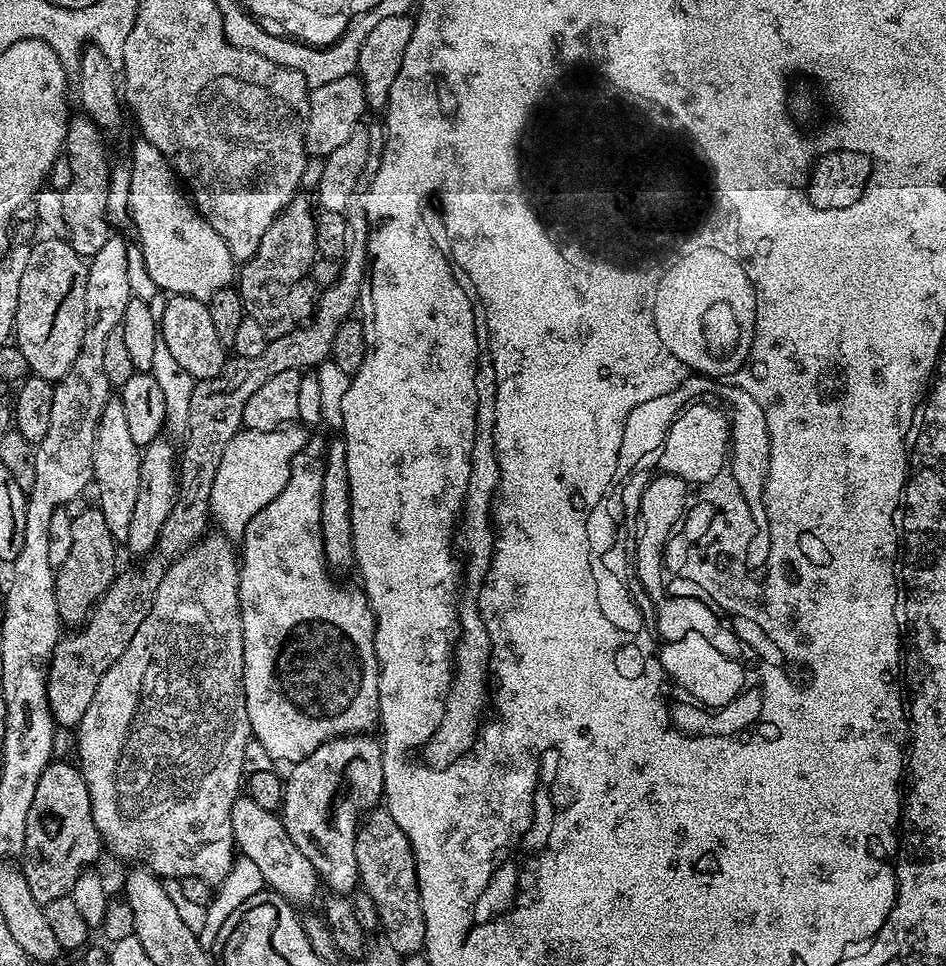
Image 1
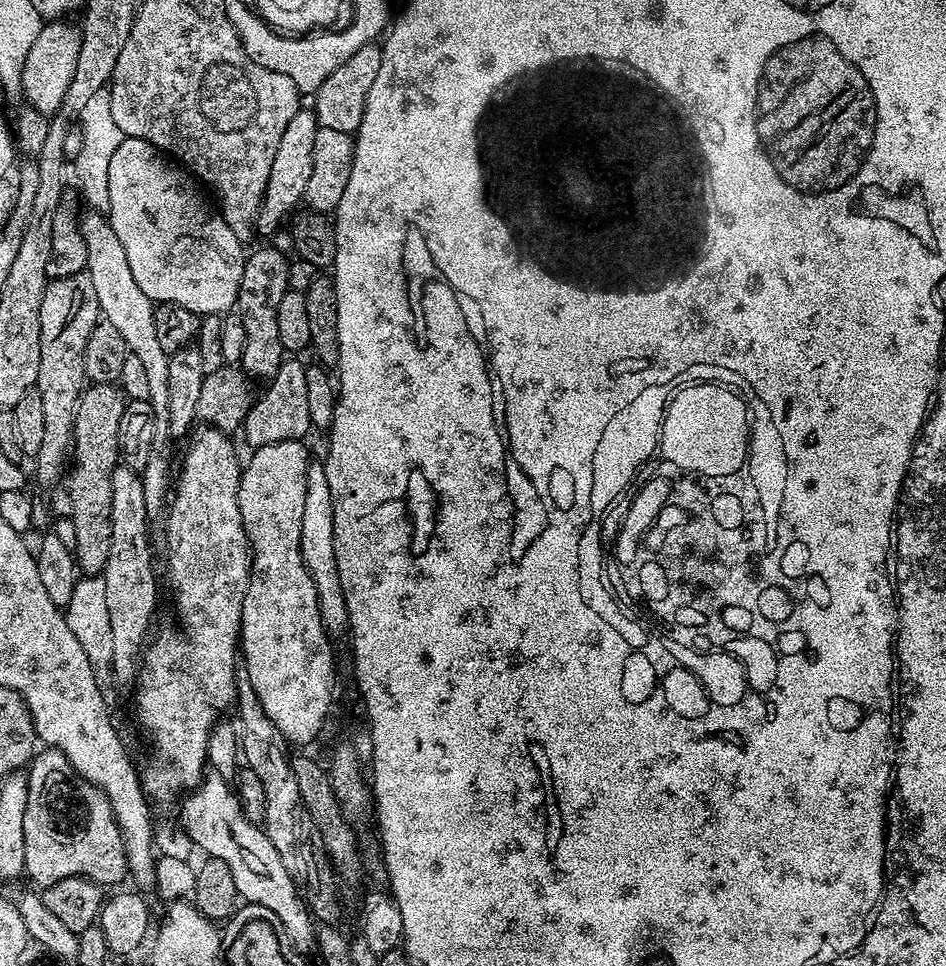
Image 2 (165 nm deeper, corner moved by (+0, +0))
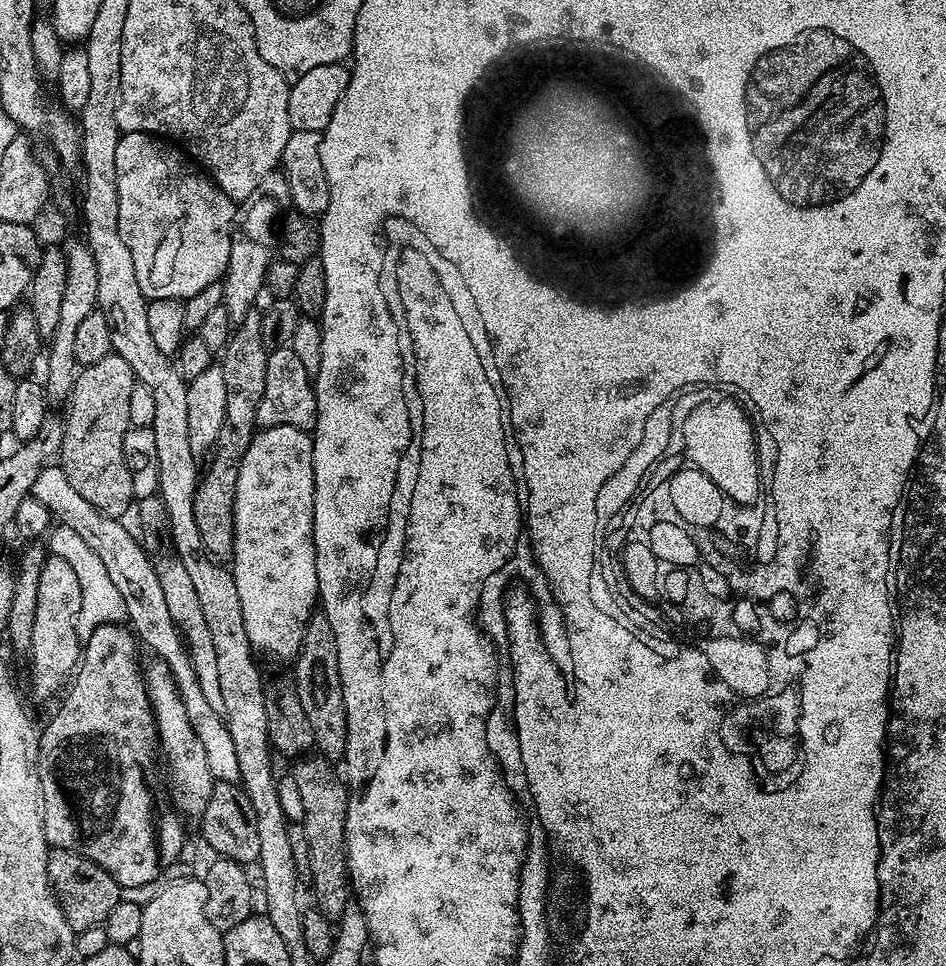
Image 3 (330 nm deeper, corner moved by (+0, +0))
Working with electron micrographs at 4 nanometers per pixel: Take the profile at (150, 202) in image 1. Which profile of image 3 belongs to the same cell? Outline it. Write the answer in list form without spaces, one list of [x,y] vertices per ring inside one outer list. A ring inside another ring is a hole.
[[[125,132],[118,142],[118,234],[130,250],[144,299],[189,300],[223,277],[230,262],[237,205],[179,147],[149,132]]]

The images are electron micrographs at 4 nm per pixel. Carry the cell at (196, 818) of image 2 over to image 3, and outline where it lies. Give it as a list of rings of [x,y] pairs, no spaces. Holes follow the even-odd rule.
[[[155,658],[143,665],[144,685],[148,691],[148,701],[152,707],[152,716],[156,719],[156,740],[158,748],[164,751],[168,759],[168,772],[172,775],[172,800],[175,811],[185,817],[199,818],[204,815],[206,802],[210,802],[212,785],[210,766],[206,762],[206,749],[198,742],[198,734],[194,734],[194,726],[190,726],[190,718],[186,714],[186,706],[182,706],[182,698],[176,689],[174,678],[166,666],[166,662]]]

